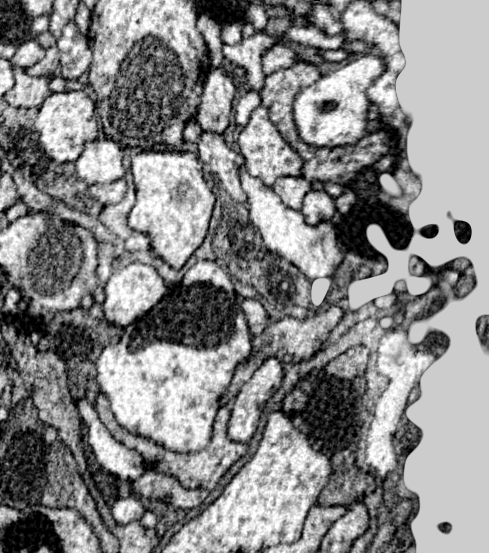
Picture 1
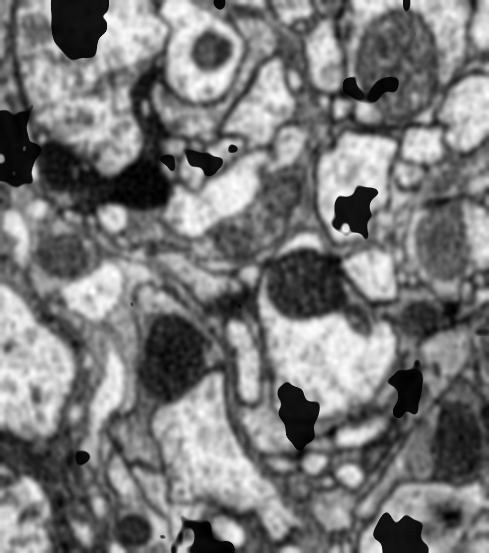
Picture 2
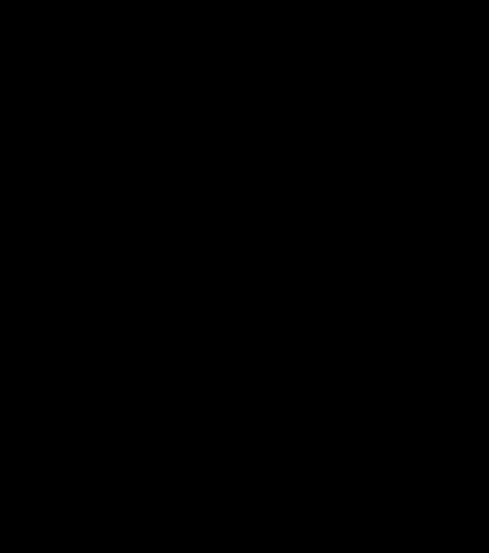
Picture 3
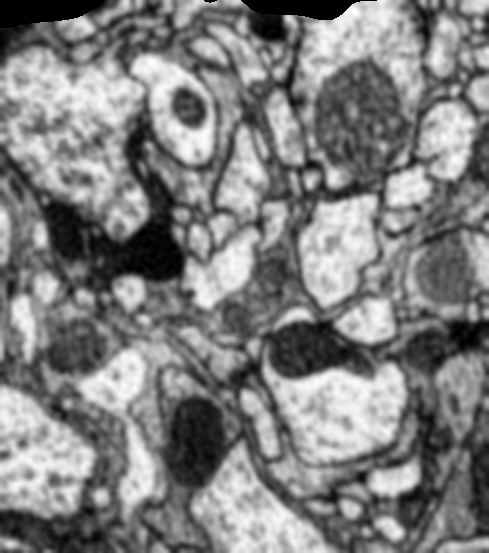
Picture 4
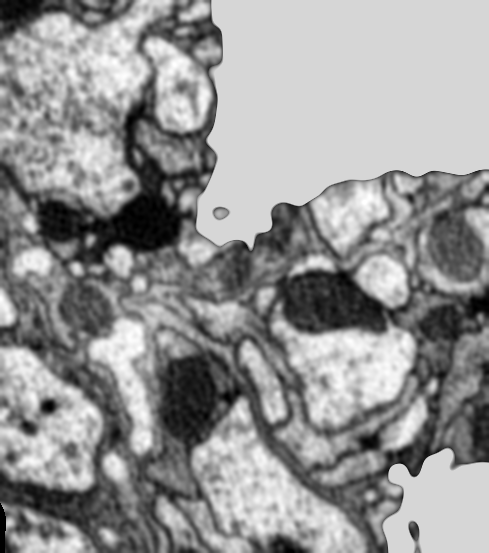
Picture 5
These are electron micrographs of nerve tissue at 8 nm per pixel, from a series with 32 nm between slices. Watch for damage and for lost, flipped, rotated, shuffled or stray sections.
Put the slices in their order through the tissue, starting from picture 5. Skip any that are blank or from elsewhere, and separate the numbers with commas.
5, 1, 4, 2

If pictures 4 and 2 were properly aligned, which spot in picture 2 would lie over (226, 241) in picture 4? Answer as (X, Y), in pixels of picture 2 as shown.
(227, 165)

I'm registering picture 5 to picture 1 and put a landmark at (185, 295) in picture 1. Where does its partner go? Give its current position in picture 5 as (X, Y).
(332, 283)

